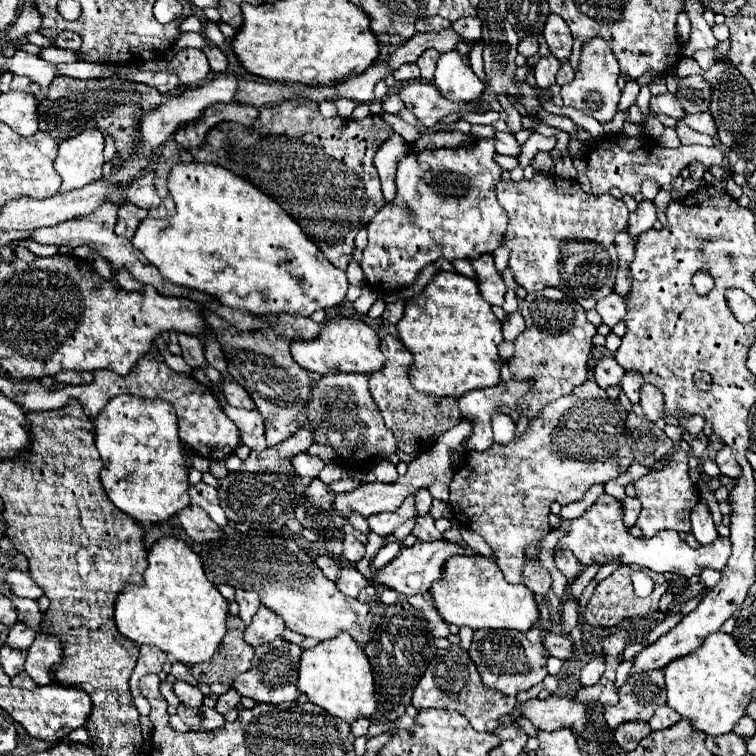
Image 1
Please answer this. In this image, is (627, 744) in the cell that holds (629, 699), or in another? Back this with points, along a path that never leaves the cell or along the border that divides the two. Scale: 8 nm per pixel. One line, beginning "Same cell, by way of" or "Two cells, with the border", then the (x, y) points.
Two cells, with the border (613, 729), (617, 729), (621, 724), (627, 722), (643, 721), (649, 723)

